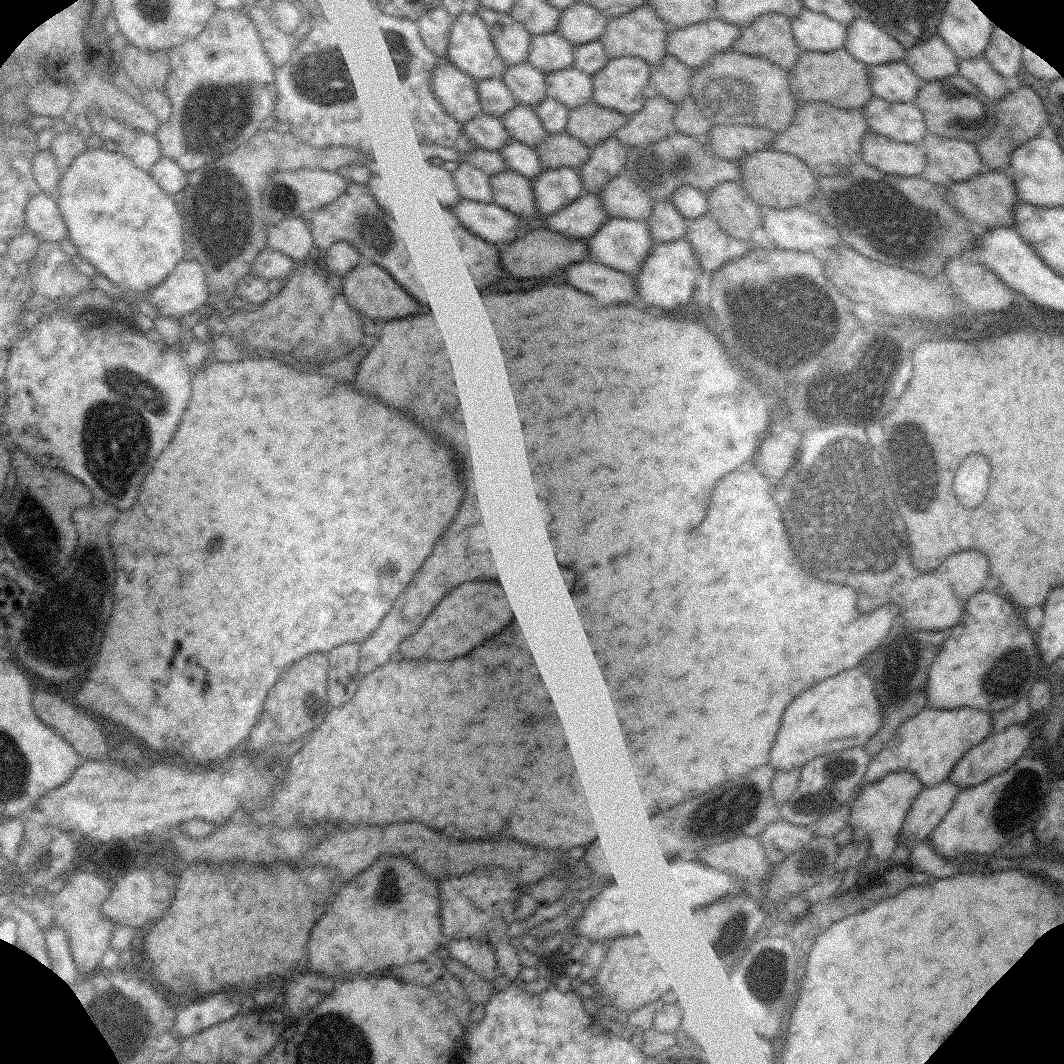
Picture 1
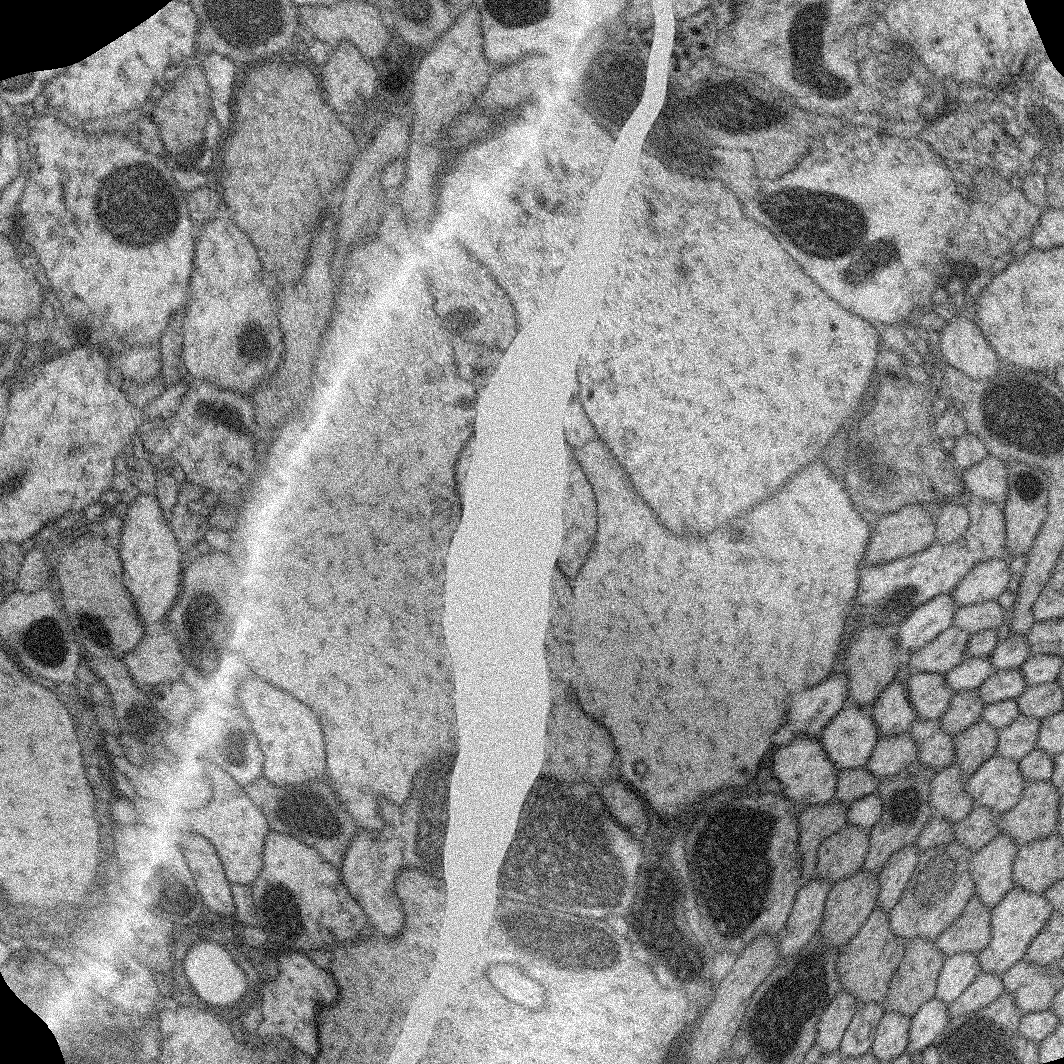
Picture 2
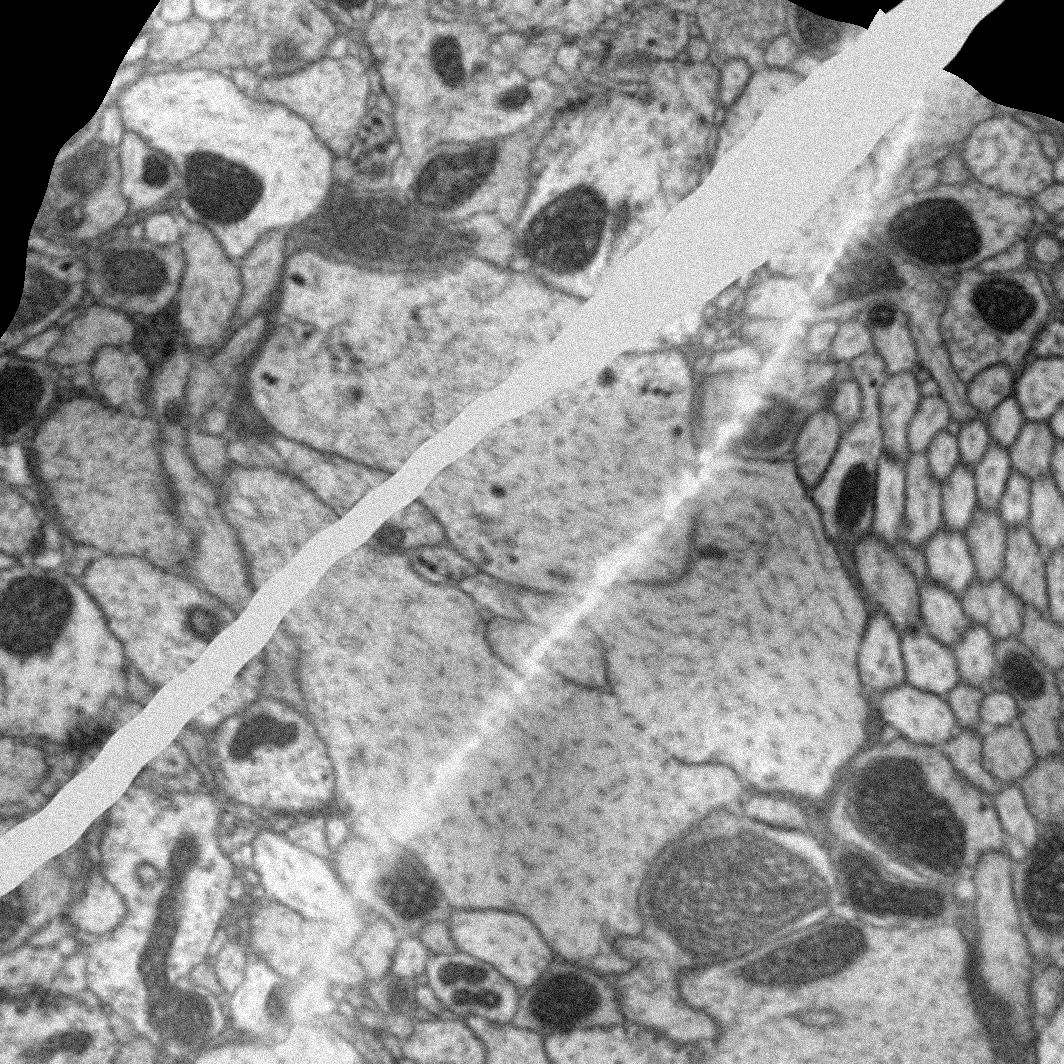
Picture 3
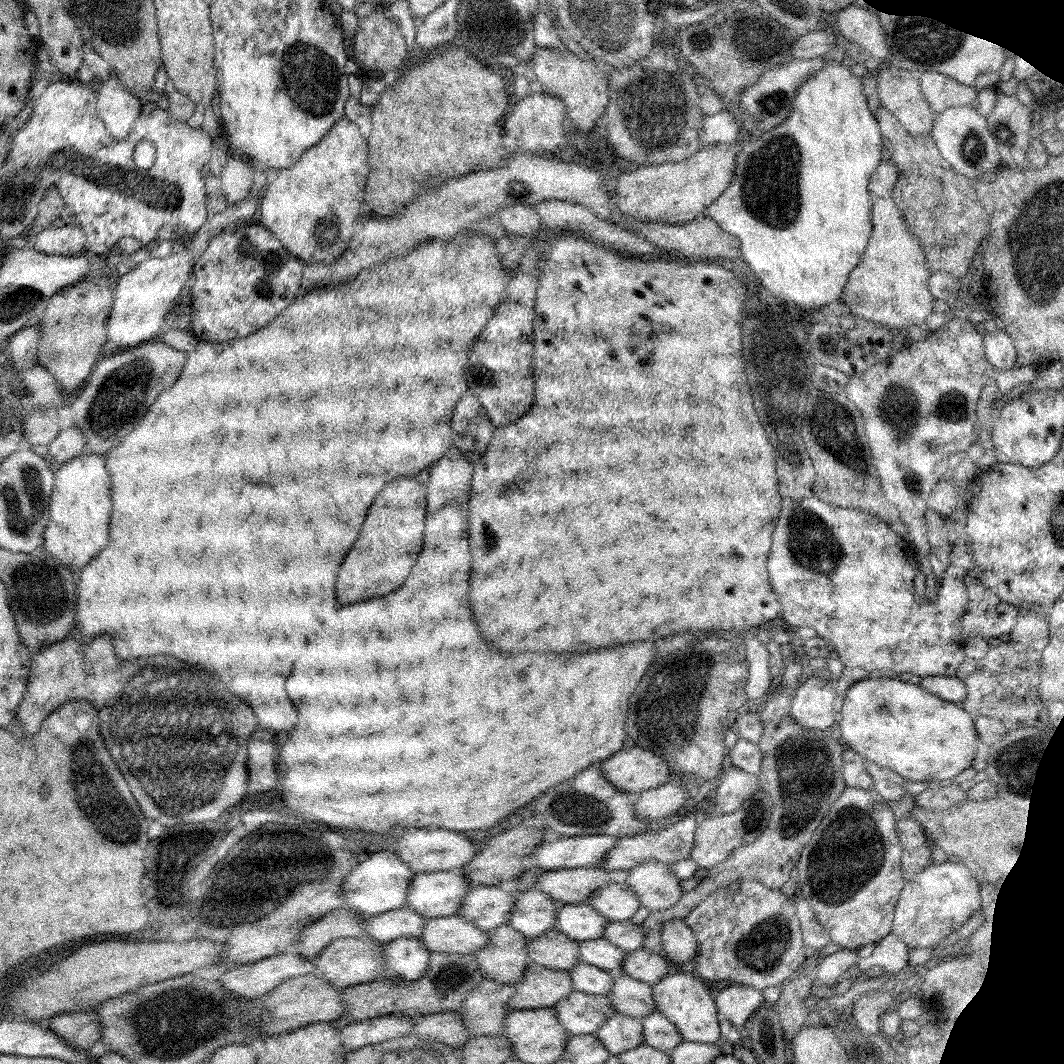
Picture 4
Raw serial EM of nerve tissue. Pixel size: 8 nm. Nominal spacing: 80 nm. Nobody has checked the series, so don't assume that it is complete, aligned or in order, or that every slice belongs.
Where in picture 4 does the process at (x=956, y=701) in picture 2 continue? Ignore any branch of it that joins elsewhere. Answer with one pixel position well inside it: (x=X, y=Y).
(x=555, y=951)

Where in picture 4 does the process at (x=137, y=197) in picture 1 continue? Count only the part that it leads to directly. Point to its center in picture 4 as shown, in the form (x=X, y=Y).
(x=892, y=722)

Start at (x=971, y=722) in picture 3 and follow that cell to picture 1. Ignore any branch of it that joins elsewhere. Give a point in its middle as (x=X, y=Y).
(x=669, y=223)

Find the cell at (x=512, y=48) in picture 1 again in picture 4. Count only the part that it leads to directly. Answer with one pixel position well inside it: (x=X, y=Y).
(x=659, y=1033)

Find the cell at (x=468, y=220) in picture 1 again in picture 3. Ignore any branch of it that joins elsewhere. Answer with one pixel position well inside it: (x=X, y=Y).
(x=888, y=517)

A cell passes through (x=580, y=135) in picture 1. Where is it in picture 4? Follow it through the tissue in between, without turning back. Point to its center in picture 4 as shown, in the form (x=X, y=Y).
(x=543, y=987)

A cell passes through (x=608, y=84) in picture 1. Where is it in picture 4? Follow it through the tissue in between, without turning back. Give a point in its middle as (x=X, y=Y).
(x=539, y=1039)

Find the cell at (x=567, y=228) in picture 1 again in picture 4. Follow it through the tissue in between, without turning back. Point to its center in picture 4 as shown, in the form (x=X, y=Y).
(x=487, y=906)

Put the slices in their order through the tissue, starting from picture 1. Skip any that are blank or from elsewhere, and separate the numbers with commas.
1, 2, 3, 4

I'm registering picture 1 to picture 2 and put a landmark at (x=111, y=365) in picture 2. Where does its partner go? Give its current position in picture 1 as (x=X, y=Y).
(x=467, y=1026)

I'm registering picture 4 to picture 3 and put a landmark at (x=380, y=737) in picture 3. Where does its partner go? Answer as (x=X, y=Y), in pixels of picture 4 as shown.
(x=276, y=377)

